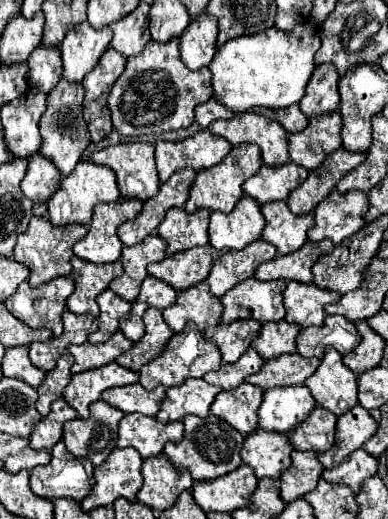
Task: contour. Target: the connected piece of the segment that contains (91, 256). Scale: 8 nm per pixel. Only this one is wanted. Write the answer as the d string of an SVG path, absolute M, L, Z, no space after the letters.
M137 198L97 204L93 210L93 220L89 224L87 236L83 236L73 246L75 256L87 262L95 262L95 264L117 262L123 250L123 244L117 236L117 226L135 218L141 206L143 202Z

